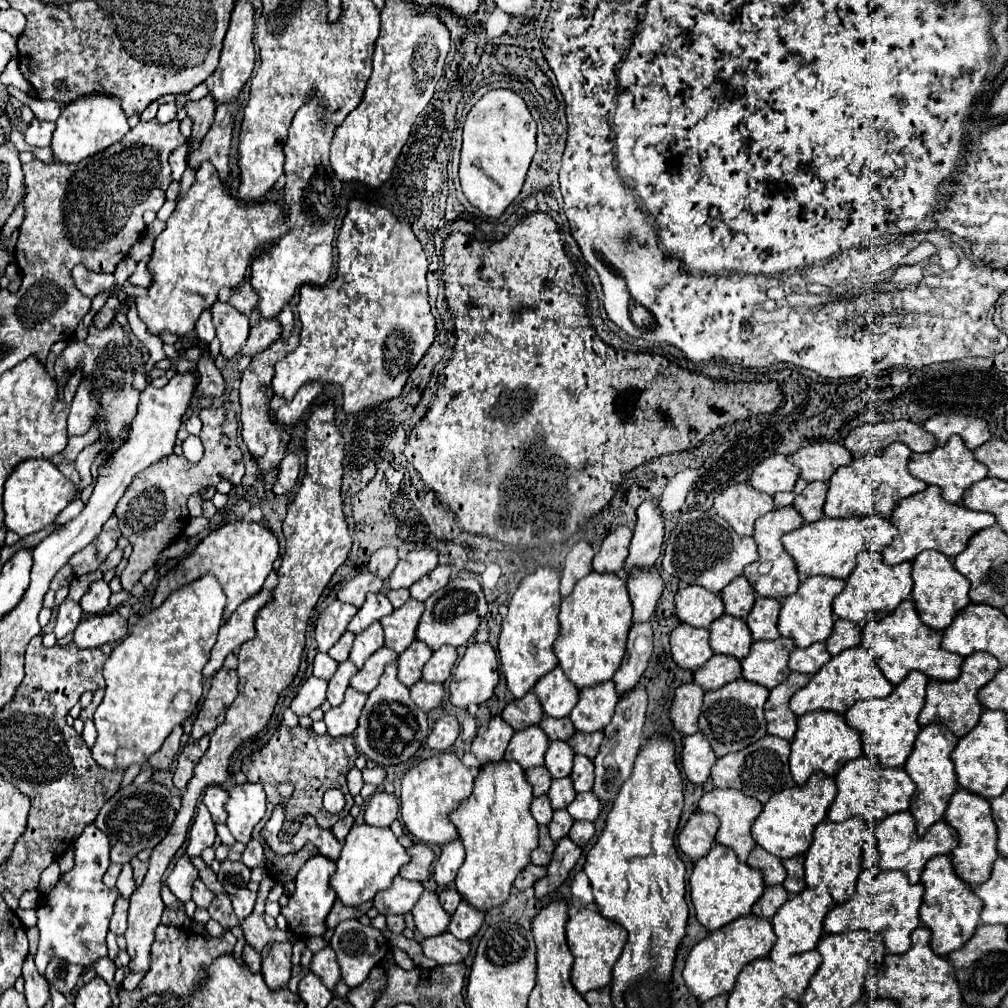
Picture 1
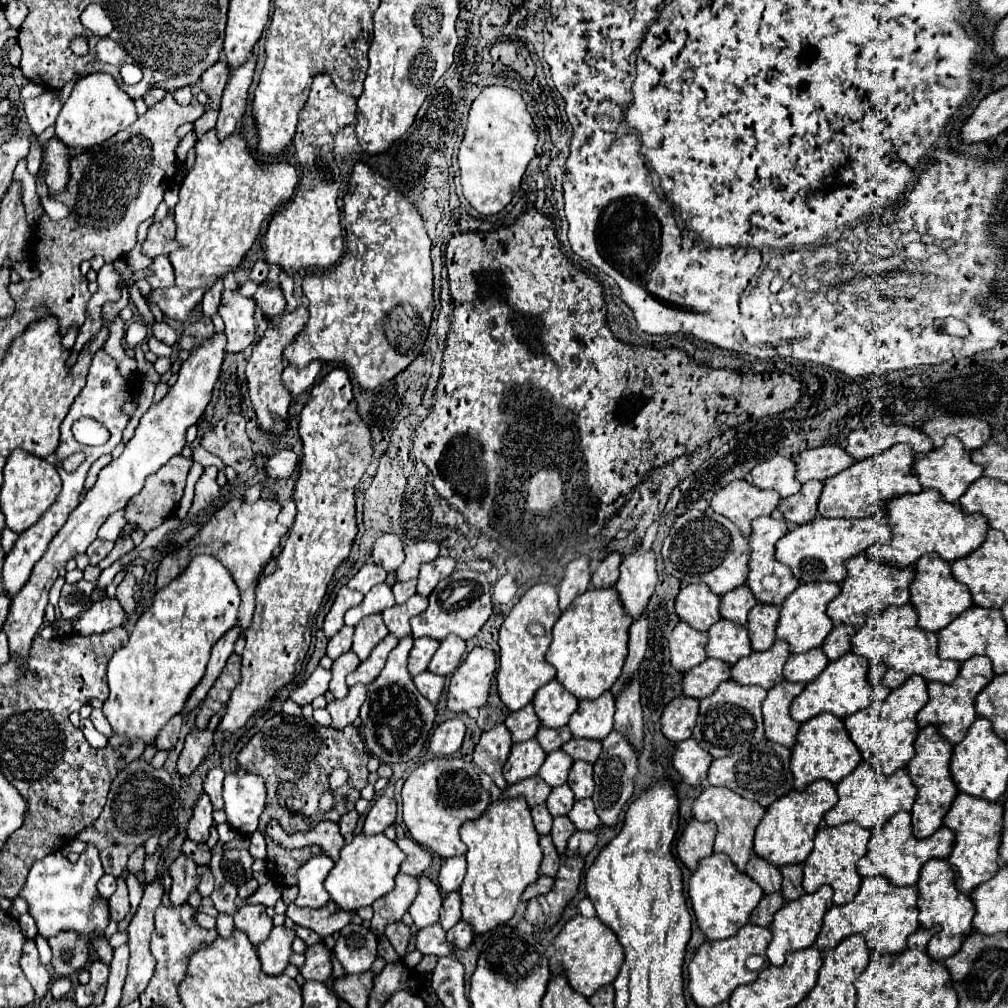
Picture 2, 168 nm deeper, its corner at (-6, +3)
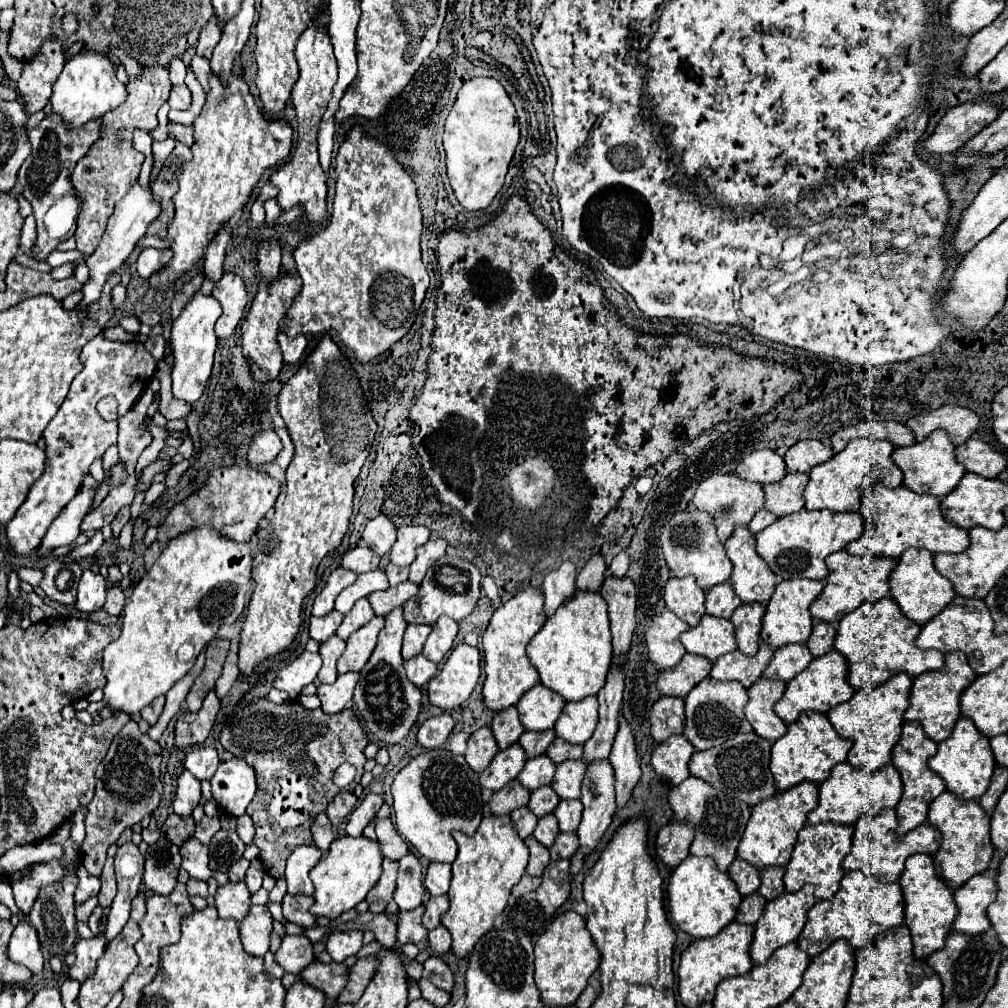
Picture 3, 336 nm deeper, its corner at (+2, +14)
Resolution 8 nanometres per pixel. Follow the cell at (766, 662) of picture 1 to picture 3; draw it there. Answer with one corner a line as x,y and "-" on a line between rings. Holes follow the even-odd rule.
765,642
759,644
759,652
755,656
739,654
739,650
729,652
715,660
709,676
715,680
721,680
721,682
735,680
735,682
743,684
745,688
749,688
753,682
757,682
761,678
771,656
773,656
773,650
769,646
765,646

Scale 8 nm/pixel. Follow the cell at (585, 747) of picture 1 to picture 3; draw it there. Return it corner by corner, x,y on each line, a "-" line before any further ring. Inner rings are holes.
555,738
555,740
551,742
551,746
547,748
545,756
551,758
555,764
561,764
561,762
565,762
565,760
579,760
579,758
581,758
581,750
583,750
583,746
567,744
567,742
563,742
561,738

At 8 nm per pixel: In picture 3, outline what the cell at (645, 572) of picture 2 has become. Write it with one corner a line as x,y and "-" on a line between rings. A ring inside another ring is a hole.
607,578
601,588
607,602
611,636
613,636
613,666
625,664
635,630
635,586
629,578

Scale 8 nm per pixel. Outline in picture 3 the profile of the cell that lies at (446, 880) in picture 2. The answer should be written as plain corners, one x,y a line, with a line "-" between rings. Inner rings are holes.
429,864
423,880
429,896
447,894
449,882
451,882
451,864

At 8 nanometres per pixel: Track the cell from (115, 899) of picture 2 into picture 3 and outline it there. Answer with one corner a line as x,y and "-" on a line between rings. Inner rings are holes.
107,856
105,866
103,866
103,874
99,878
101,878
101,892
97,898
103,908
109,908
115,898
115,872
113,872
113,858
111,856

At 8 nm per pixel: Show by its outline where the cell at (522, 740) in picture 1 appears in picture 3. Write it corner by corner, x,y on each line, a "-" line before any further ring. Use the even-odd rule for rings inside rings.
519,744
509,746
507,750
499,750
493,762
479,774
479,784
491,792
501,790
505,784
517,778
521,768
525,766
525,752

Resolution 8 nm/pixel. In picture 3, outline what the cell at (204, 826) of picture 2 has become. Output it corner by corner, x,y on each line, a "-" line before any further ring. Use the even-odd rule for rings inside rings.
183,770
177,778
177,790
173,798
173,812
181,816
191,816
193,808
201,800
201,782
189,770

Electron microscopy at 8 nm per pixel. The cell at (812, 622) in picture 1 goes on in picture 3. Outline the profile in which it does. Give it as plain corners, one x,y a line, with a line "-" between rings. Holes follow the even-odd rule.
793,578
793,580
783,580
777,584
765,616
763,616
763,630
761,630
761,640
767,642
773,650
787,646
787,644
803,644
811,636
813,628
813,618
809,614
811,602
821,594
823,582
819,580
805,580
805,578

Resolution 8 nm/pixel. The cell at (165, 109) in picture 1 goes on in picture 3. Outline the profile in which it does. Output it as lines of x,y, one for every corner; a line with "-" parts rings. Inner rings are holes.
175,58
175,62
169,64
169,72
171,72
171,82
173,82
173,84
183,84
183,80
185,80
185,72
187,72
187,66
183,64
181,58

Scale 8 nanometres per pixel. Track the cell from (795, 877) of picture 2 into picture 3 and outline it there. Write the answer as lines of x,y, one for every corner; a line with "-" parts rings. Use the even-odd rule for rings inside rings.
781,866
761,870
761,886
757,892
761,892
761,896
765,900
773,900
773,898
781,896
785,892
783,874
785,874
785,868
781,868

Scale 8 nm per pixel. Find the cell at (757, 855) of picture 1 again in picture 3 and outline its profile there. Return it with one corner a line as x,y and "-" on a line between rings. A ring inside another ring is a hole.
737,858
729,870
727,870
729,878
735,882
737,890
743,894
743,896
749,896
753,892
757,892
759,884
761,884
761,872
757,868
753,868
751,864
747,864
745,860

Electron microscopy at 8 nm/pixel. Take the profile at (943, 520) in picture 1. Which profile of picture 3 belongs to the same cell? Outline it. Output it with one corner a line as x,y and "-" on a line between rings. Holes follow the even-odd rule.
877,484
863,492
861,514
867,520
867,528
861,538
847,544
849,554
871,554
871,556
885,556
885,558
899,558
907,548
925,548
931,554
959,554
969,546
967,530
961,530
949,524
941,516
939,500
925,494
915,494
905,486
899,488
885,488

